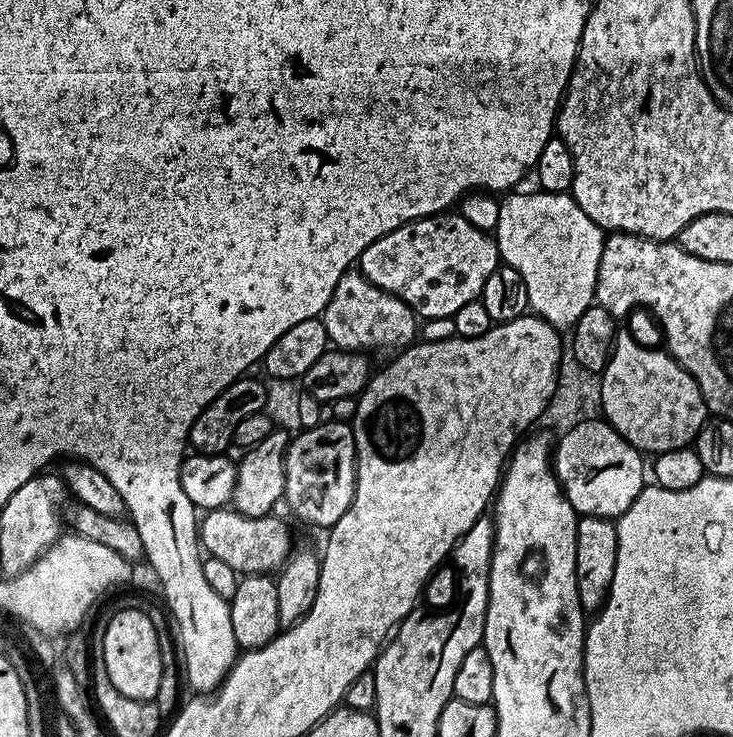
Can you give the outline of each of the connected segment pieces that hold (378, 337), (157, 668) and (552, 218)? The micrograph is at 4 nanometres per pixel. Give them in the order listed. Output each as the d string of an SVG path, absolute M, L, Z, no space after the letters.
M356 270L345 272L338 286L334 286L322 319L329 341L342 352L372 354L377 348L380 352L396 354L409 347L418 336L418 317L412 308L394 294L371 284Z
M143 607L124 608L109 618L104 628L104 645L100 652L106 674L110 682L114 682L114 690L118 690L118 694L149 702L157 699L160 687L166 684L162 678L162 650L158 650L158 634L154 634L154 622L150 622Z
M521 190L509 191L507 195L499 201L498 226L494 233L494 239L500 251L500 259L505 265L511 266L514 270L518 270L518 274L526 288L526 298L528 299L529 309L531 309L535 315L544 319L551 328L570 330L576 325L578 318L582 318L582 314L586 314L586 310L593 307L596 298L596 283L598 282L598 262L602 262L602 250L604 249L606 239L605 229L600 228L594 223L586 214L586 210L582 210L582 206L578 206L578 202L568 192L520 191Z

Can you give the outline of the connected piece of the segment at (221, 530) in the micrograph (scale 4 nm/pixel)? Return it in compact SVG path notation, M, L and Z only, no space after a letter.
M213 508L203 513L198 524L201 549L208 556L227 562L237 574L263 576L283 568L294 547L292 532L276 514L250 518L235 510Z

